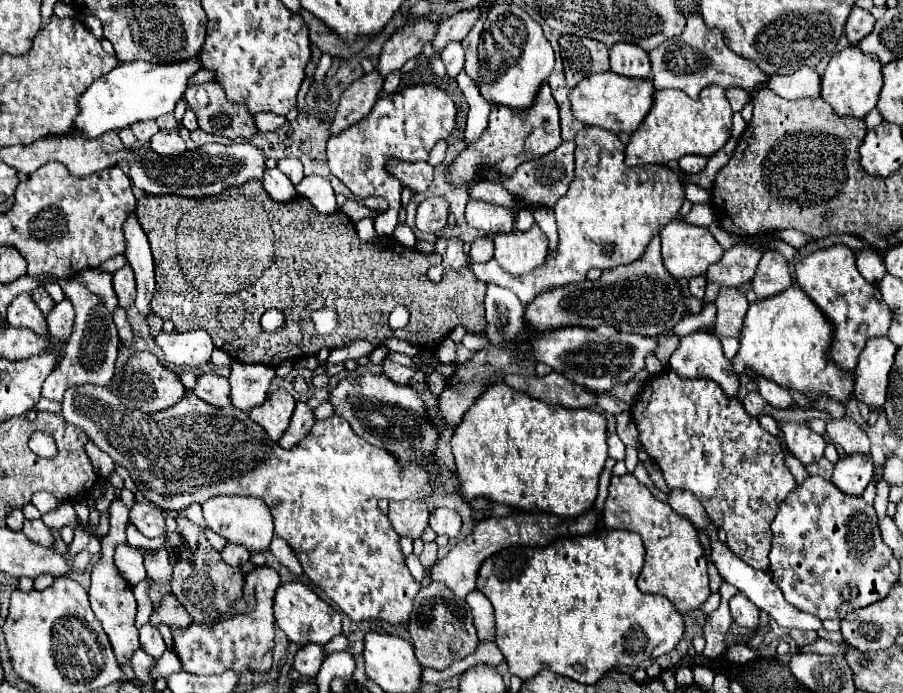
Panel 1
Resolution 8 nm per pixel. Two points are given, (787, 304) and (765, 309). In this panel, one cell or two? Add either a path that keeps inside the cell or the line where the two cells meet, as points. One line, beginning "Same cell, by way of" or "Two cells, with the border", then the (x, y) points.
Same cell, by way of (775, 302)

